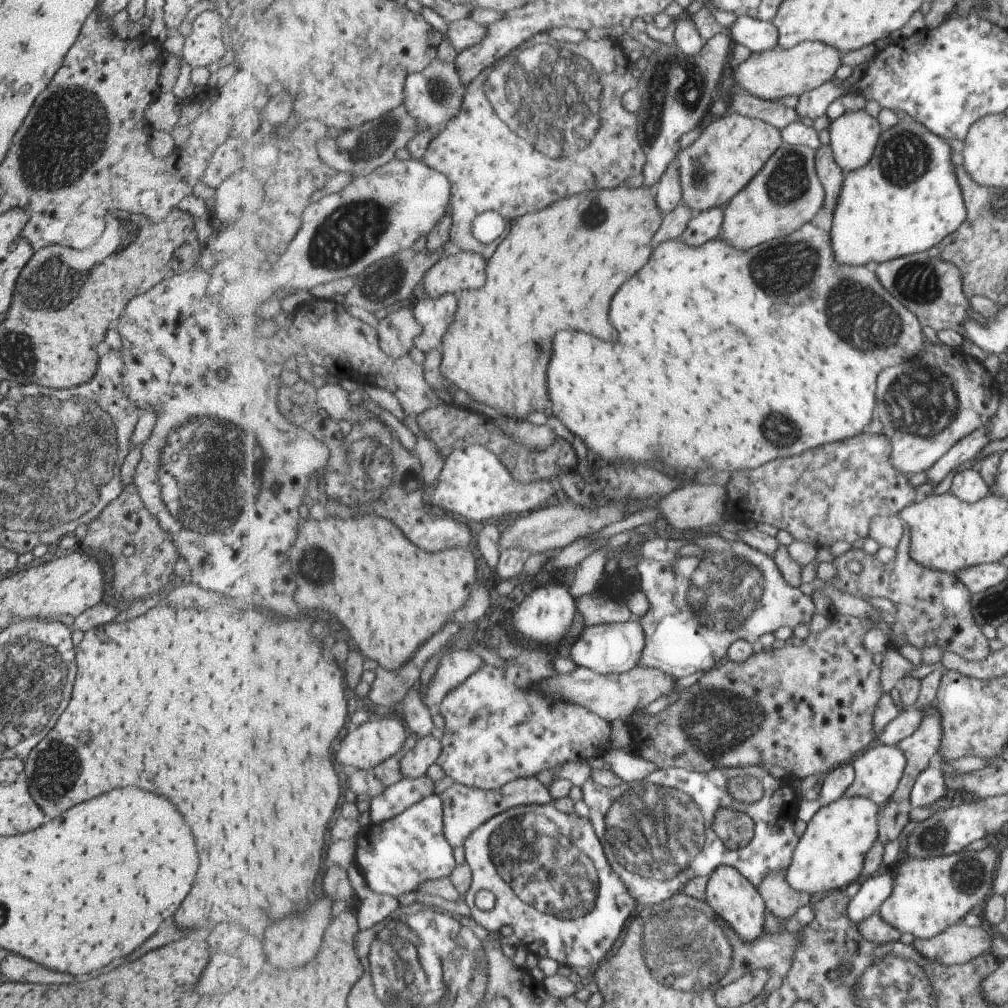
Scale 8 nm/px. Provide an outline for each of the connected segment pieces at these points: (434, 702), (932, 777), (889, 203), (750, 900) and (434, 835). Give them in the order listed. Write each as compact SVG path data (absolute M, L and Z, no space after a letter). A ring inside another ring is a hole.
M468 648L447 653L441 659L435 679L431 682L431 687L422 696L425 706L431 712L436 712L448 692L459 687L472 674L479 671L483 663L481 656L477 656Z
M937 765L928 766L912 786L911 804L913 808L927 808L947 795L944 788L942 772Z
M905 115L891 128L885 128L879 139L875 156L869 161L869 164L846 174L839 202L836 204L835 212L833 212L833 225L830 231L836 259L840 263L851 267L860 267L861 265L869 264L869 262L877 262L880 265L896 258L927 251L931 246L937 245L954 230L957 230L965 220L965 205L962 194L959 192L958 184L955 182L955 176L953 176L953 164L951 164L949 156L951 156L951 150L949 150L949 145L945 143L945 139L933 134L928 128L925 128L924 124L913 120L909 115Z
M733 865L717 867L709 880L706 900L717 914L738 932L743 942L751 943L752 940L759 939L765 932L765 917L769 910L757 886L740 869L733 868Z
M439 794L410 806L391 820L382 823L371 821L356 837L356 843L356 865L363 874L367 887L376 893L390 894L398 899L401 895L419 890L421 884L430 880L450 877L458 865L453 856L454 848L444 833L444 802Z

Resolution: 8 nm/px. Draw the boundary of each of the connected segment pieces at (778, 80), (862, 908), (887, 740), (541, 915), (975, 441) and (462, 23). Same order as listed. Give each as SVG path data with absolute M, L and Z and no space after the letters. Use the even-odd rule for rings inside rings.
M805 41L796 47L777 47L760 53L752 53L749 60L731 69L735 85L741 85L749 94L767 100L778 101L791 94L800 97L807 91L815 90L835 79L835 72L843 64L843 52L834 46L819 42Z
M895 868L879 872L877 876L865 879L857 894L850 900L849 916L858 926L865 919L880 912L881 905L893 894Z
M911 706L907 710L901 711L900 715L883 729L883 732L877 738L877 743L898 746L901 741L913 734L913 731L923 720L923 716L924 708L915 709Z
M553 802L544 805L522 806L509 809L494 816L488 820L483 826L480 826L465 841L465 862L472 868L472 885L470 891L465 896L465 902L471 910L471 916L477 923L481 924L485 929L491 932L499 932L504 940L509 942L515 948L524 946L530 952L538 957L548 957L557 963L565 964L571 969L573 968L591 968L601 964L607 957L607 950L611 953L611 948L615 946L615 942L619 942L619 936L625 934L627 920L634 916L635 908L638 908L638 902L629 892L628 885L624 883L621 875L613 868L609 862L608 856L604 849L604 843L597 836L596 830L589 818L580 817L575 812L563 813L555 808ZM478 890L489 890L495 896L495 906L490 911L481 910L475 904L475 896Z
M983 425L960 438L931 468L927 469L924 488L931 484L936 486L948 472L955 470L959 464L974 458L975 454L990 442L990 438L986 435L987 432L988 426Z
M469 18L447 23L447 25L445 39L453 46L457 54L480 44L487 36L487 26Z

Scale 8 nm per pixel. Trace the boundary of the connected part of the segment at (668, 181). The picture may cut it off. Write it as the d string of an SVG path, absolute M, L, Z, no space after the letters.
M673 161L656 186L656 197L659 208L668 215L683 202L684 192L680 173L680 162Z

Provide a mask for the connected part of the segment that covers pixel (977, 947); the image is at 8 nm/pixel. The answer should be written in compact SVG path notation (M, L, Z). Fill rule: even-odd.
M957 921L939 935L928 939L914 938L912 944L923 958L947 965L968 963L989 950L989 934L978 927Z

